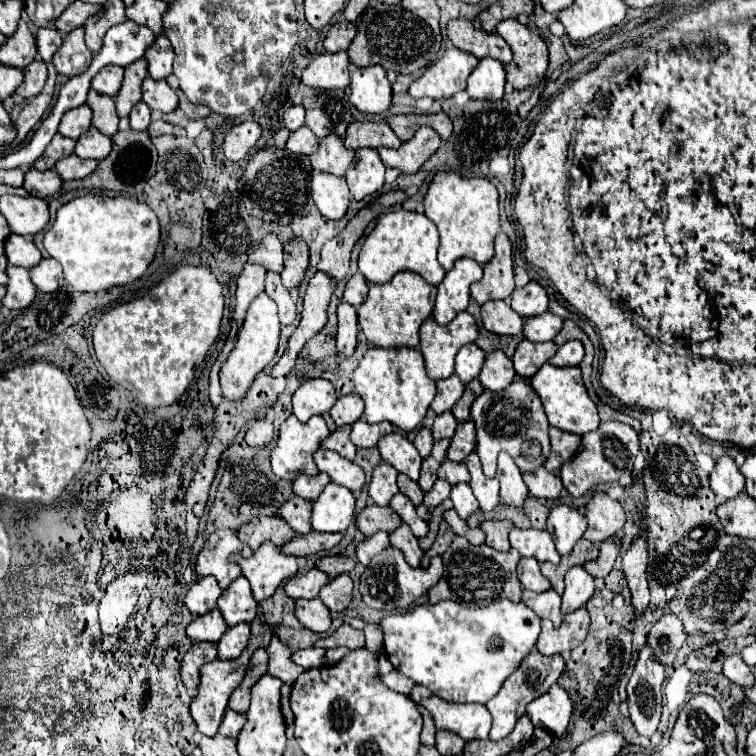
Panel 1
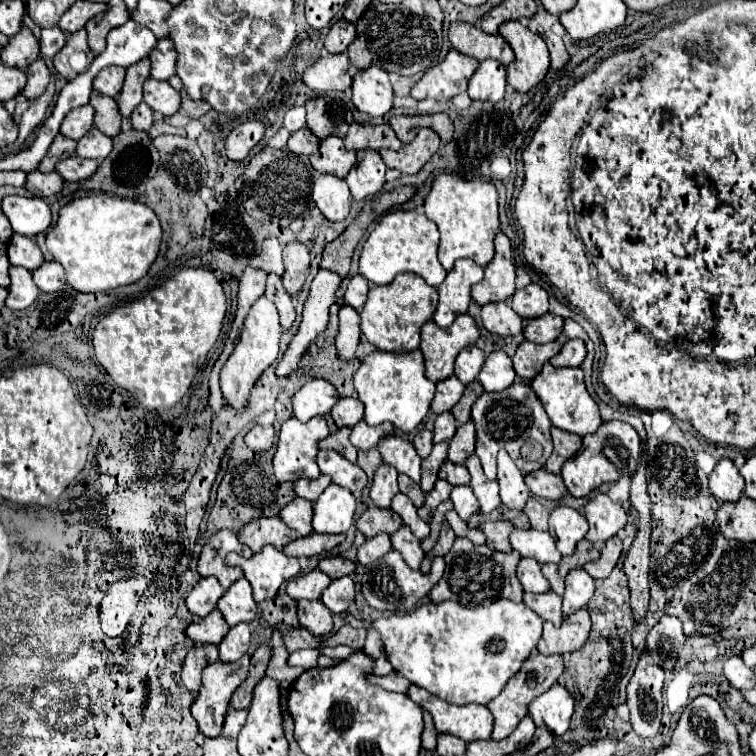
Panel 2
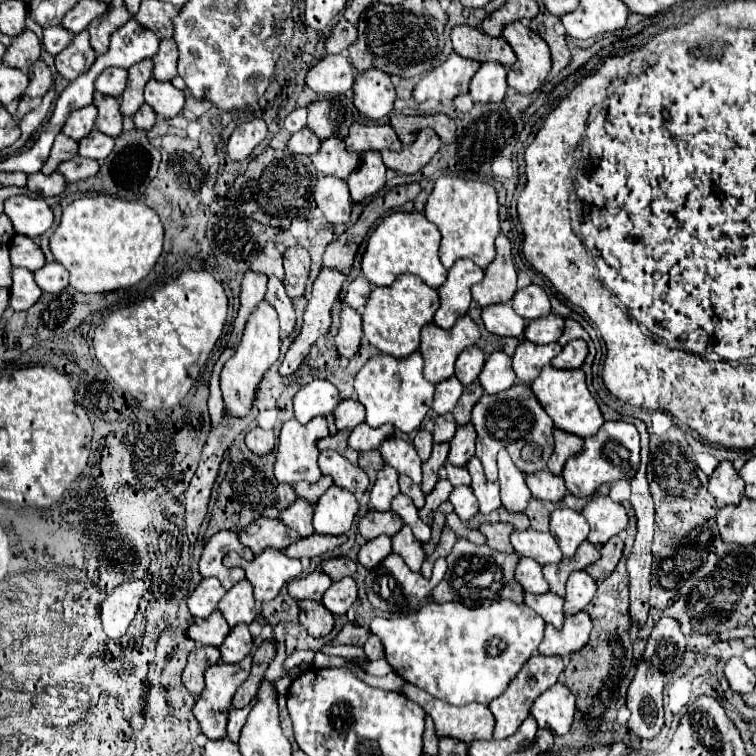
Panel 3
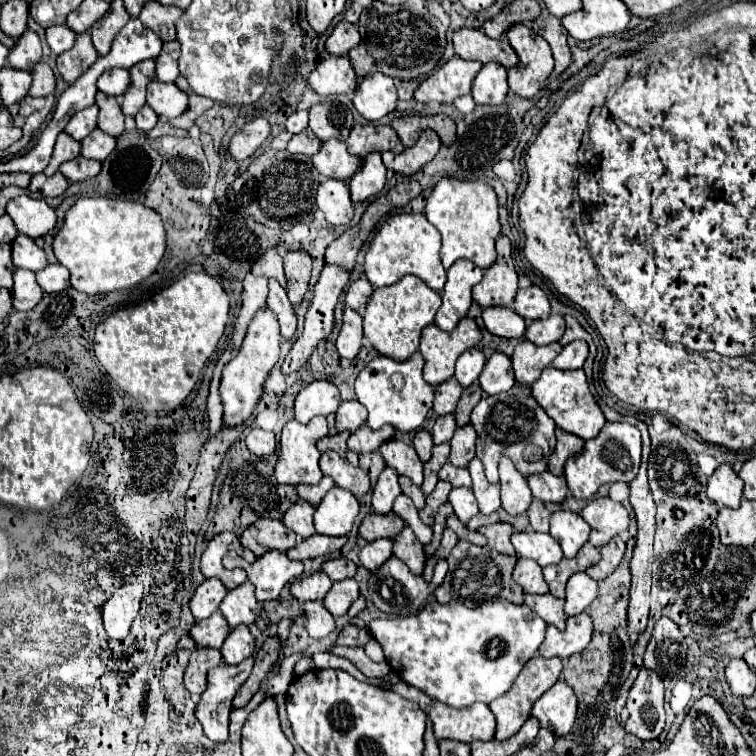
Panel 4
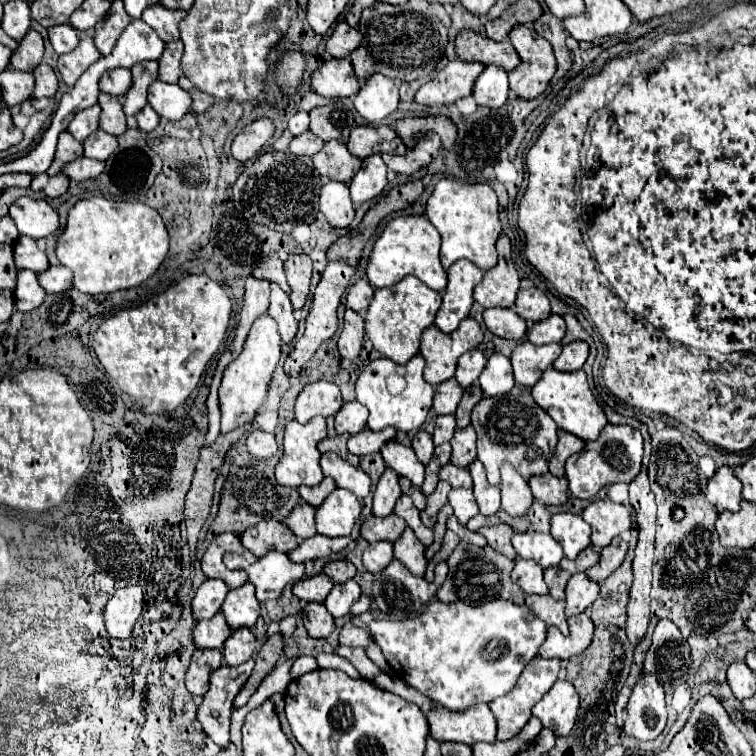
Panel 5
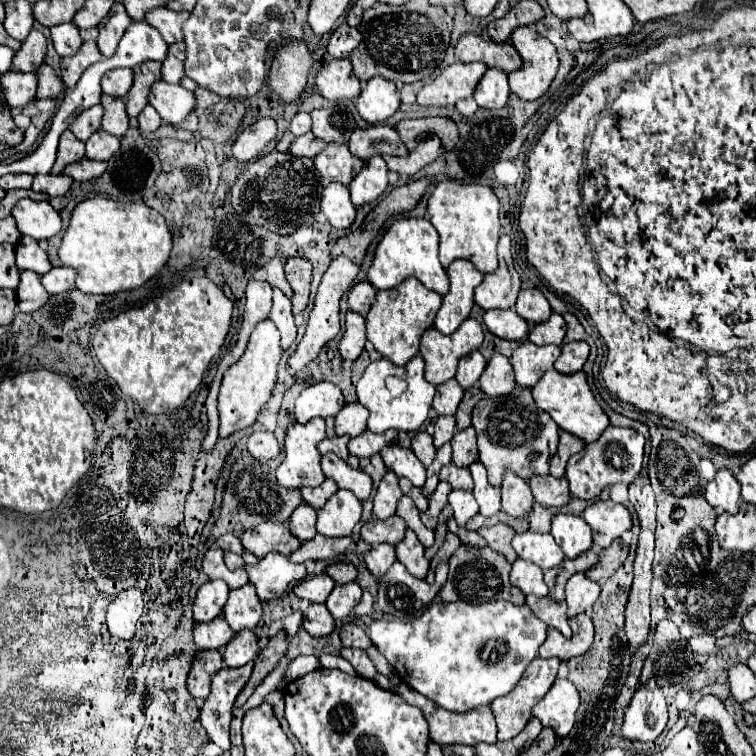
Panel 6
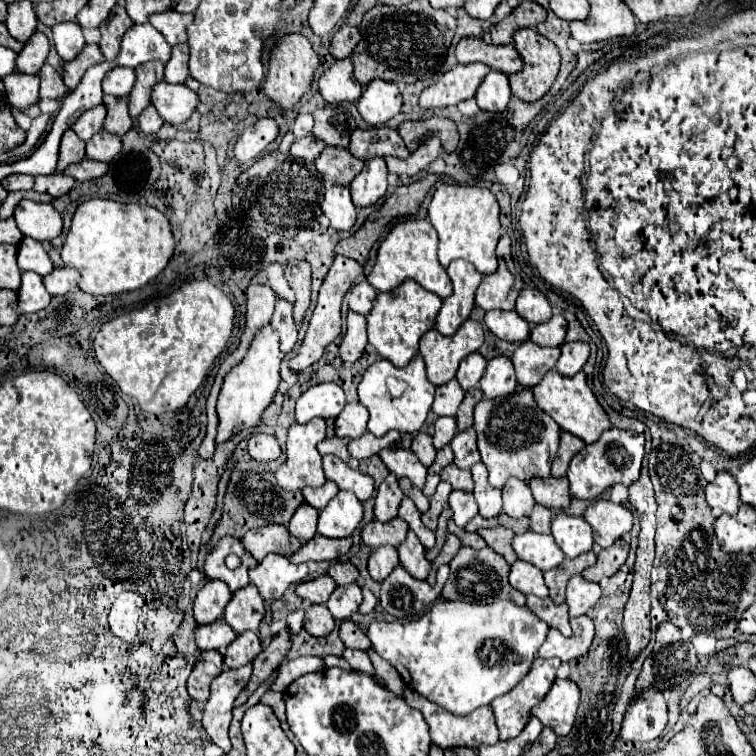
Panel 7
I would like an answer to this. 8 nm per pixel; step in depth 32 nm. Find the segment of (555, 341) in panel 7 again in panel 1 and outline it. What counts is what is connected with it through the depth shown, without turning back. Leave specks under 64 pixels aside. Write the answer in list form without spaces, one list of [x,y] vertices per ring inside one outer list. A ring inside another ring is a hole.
[[[544,312],[544,316],[540,314],[526,320],[524,336],[532,342],[550,342],[556,338],[560,330],[562,330],[562,318],[550,312]]]

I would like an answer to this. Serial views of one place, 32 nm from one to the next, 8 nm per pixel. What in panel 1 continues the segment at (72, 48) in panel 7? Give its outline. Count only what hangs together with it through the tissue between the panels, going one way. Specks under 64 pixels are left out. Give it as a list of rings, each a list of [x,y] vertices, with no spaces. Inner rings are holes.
[[[40,28],[36,34],[36,44],[38,44],[38,54],[44,62],[50,62],[56,50],[60,48],[60,42],[64,42],[62,34],[56,32],[56,28]]]

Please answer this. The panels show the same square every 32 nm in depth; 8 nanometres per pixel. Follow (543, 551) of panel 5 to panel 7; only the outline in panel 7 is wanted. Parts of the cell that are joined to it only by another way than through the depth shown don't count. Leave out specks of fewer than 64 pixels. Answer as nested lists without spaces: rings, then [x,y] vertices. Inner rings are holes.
[[[524,532],[520,536],[514,536],[512,548],[520,560],[534,564],[542,572],[560,566],[564,560],[564,552],[558,548],[554,538],[546,534]]]

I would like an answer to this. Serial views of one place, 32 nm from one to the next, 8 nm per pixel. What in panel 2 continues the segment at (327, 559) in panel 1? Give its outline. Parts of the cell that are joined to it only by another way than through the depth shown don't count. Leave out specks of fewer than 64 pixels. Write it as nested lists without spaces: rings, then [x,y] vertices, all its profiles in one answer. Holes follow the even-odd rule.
[[[334,556],[334,558],[322,558],[320,560],[320,570],[326,572],[332,580],[338,578],[338,576],[346,576],[346,574],[352,574],[356,570],[356,564],[348,558],[342,558],[342,556]]]

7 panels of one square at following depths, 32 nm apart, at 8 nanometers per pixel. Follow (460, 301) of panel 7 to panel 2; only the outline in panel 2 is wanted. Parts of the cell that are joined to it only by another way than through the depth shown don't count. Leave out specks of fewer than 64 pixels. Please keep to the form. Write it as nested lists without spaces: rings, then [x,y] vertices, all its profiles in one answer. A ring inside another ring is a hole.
[[[468,258],[456,260],[454,268],[448,272],[446,280],[438,286],[438,308],[434,312],[434,322],[438,326],[448,328],[460,314],[468,310],[470,304],[470,286],[480,282],[484,276],[482,268]]]

